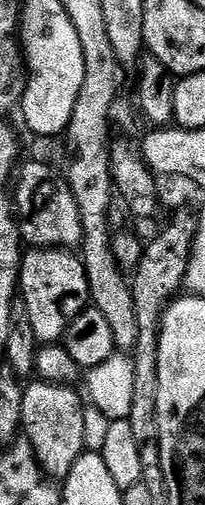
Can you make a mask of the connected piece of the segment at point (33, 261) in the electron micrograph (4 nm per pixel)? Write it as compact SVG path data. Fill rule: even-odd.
M31 248L22 255L17 290L25 300L25 308L29 308L29 324L33 324L33 332L40 344L58 343L71 321L82 310L88 309L91 302L91 289L82 257L58 248Z

